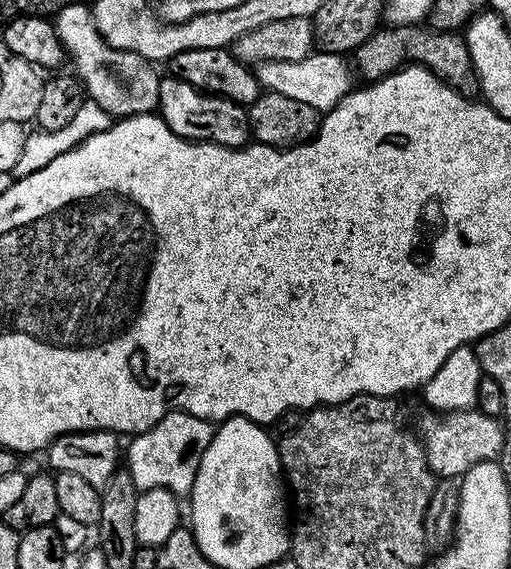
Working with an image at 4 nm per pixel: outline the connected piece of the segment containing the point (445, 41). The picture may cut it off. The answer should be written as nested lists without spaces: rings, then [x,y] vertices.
[[[385,25],[373,32],[363,41],[363,45],[358,47],[355,52],[357,58],[356,70],[366,75],[366,80],[376,81],[385,75],[390,75],[393,71],[400,71],[406,65],[416,65],[425,67],[432,75],[436,75],[447,86],[462,93],[469,93],[475,87],[475,72],[473,63],[469,60],[469,50],[465,47],[464,38],[460,34],[452,31],[434,30],[429,25]]]

